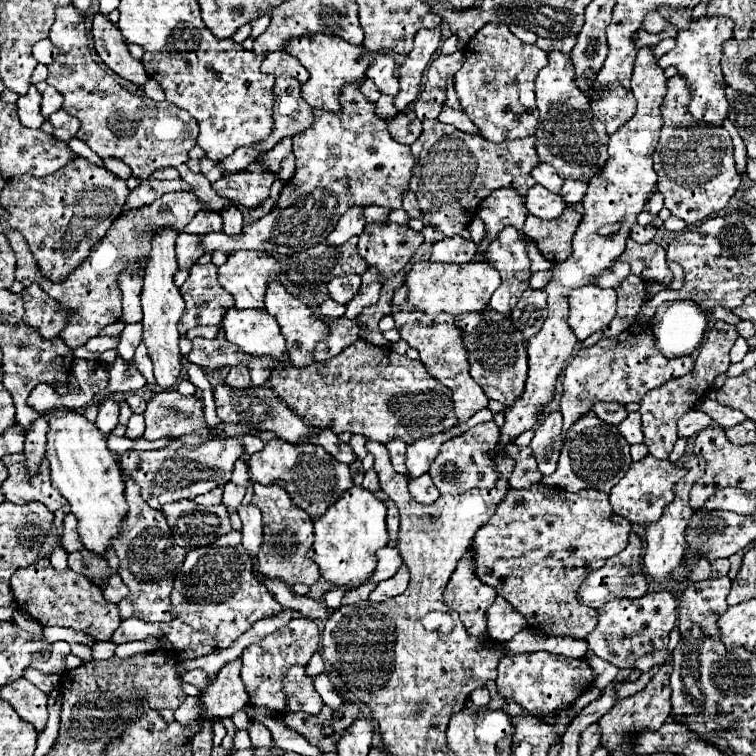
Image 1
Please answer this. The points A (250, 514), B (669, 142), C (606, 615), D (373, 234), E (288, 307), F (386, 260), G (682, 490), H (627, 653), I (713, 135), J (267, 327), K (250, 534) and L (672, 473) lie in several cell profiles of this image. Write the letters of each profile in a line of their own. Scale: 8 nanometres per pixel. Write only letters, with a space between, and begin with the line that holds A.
A K
B I
C H
D F
E
G
J
L

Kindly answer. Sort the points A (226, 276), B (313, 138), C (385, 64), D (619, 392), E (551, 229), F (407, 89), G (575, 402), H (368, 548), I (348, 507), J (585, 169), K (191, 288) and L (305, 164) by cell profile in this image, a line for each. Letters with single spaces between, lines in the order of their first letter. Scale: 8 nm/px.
A
B L
C
D G
E
F
H I
J
K

